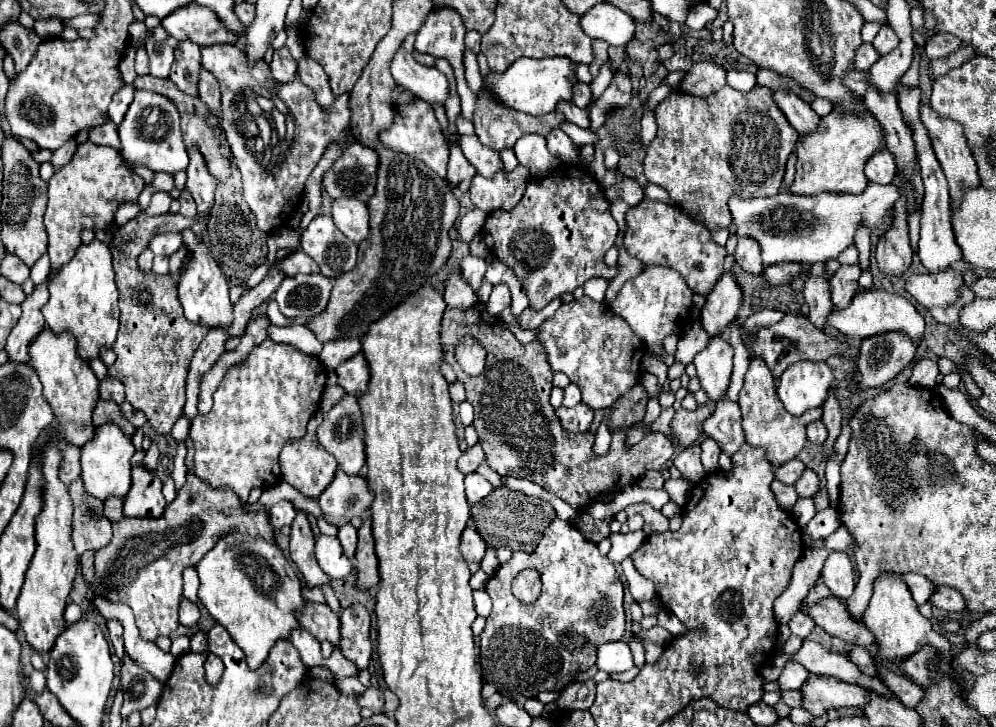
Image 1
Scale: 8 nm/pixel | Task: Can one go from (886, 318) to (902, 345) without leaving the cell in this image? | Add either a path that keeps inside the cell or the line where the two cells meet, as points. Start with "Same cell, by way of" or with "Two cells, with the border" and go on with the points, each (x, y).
Two cells, with the border (858, 343), (864, 338), (876, 336), (876, 334), (902, 331), (909, 334), (910, 338), (919, 345)

